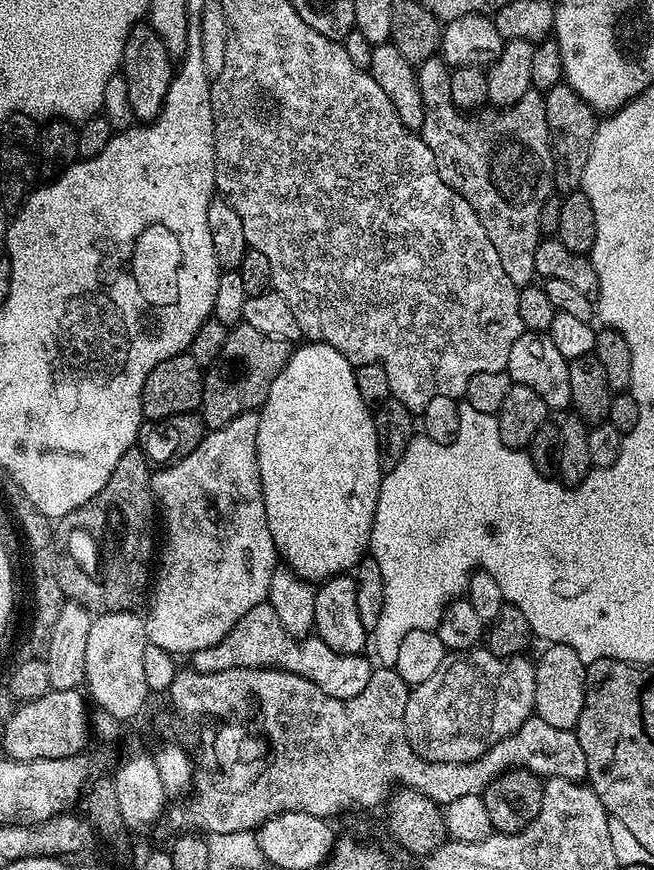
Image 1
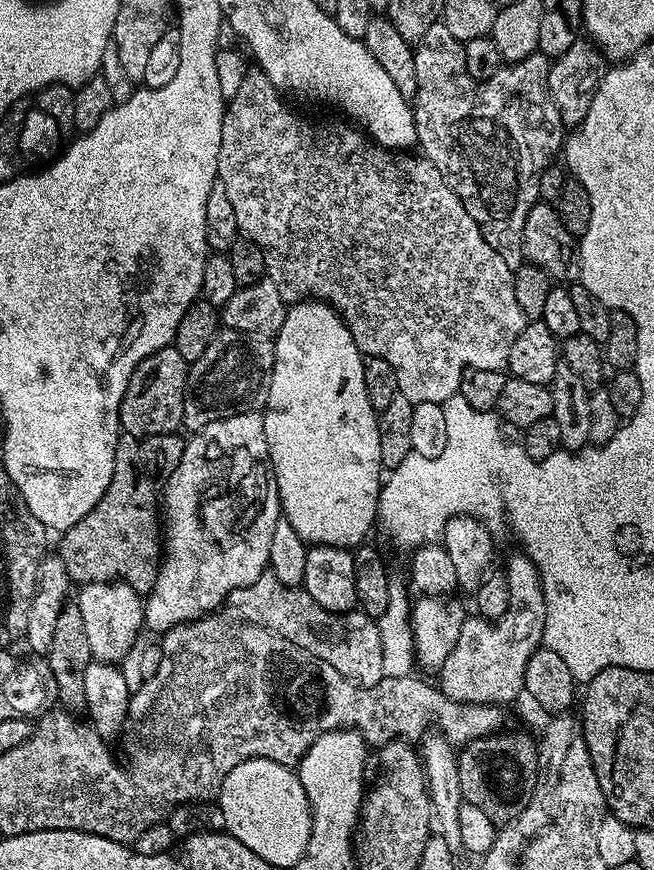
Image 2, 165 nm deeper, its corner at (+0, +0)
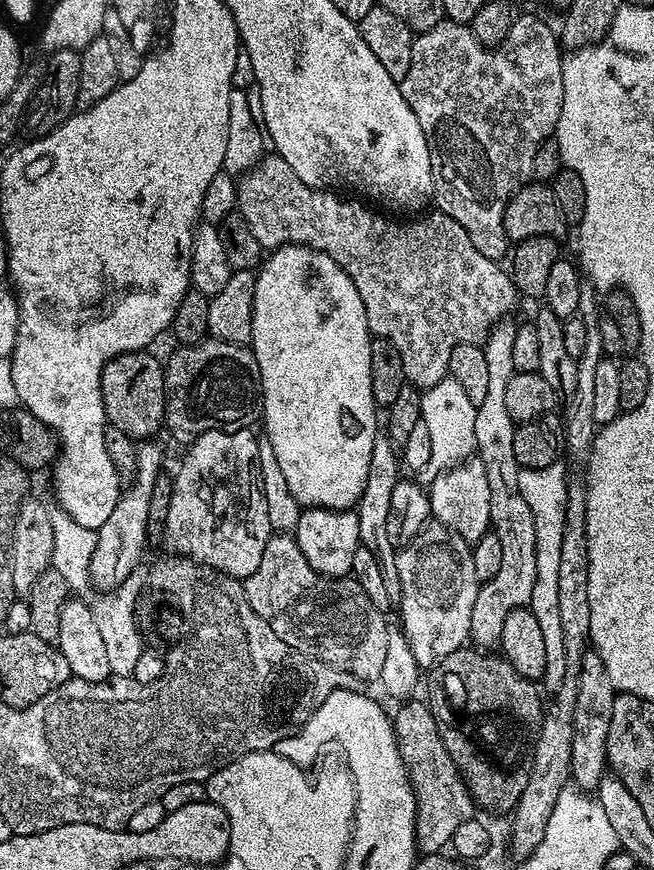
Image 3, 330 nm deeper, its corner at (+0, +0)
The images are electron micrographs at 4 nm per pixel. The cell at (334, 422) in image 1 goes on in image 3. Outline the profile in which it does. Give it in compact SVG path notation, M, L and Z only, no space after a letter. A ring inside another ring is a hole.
M284 244L267 253L266 259L256 272L250 341L250 347L260 371L262 420L264 416L262 432L268 438L270 446L274 448L274 455L278 458L283 477L286 478L286 486L290 486L290 492L304 508L352 510L360 503L360 495L366 486L366 470L370 470L370 450L374 450L374 442L378 435L378 429L376 429L378 406L370 390L370 342L373 338L366 322L366 306L362 306L362 298L358 295L354 282L350 282L350 274L346 274L346 270L342 270L342 266L334 262L334 258L301 244Z

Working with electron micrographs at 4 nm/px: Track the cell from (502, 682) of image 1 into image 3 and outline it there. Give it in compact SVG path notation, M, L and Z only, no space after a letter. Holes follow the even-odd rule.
M505 318L499 324L495 324L492 331L488 333L488 339L483 341L486 366L490 369L490 387L486 390L486 398L482 398L482 402L476 405L476 417L474 418L476 452L480 461L486 466L486 478L490 481L491 531L496 532L502 542L502 563L498 574L494 574L494 578L481 583L478 598L474 598L474 614L470 614L470 640L475 647L481 650L492 650L499 645L502 626L506 623L506 618L510 618L510 614L515 608L531 605L537 595L538 577L541 575L536 557L534 514L530 514L530 506L526 506L526 498L522 498L522 490L518 490L518 474L521 466L514 458L514 434L518 425L515 420L510 418L510 414L506 410L506 382L510 382L510 378L516 373L514 361L510 357L512 357L517 325L511 324L510 321L511 319Z

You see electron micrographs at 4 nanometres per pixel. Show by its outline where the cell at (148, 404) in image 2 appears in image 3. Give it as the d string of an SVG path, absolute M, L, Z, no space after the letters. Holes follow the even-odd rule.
M151 351L123 352L121 356L115 356L102 370L100 389L102 390L102 402L107 423L111 427L122 430L130 439L143 442L155 437L156 431L165 427L164 422L164 364L156 356L151 356Z

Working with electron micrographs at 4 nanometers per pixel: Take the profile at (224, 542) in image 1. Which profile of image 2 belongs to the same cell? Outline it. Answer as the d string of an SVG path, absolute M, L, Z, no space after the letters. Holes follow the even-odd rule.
M260 412L234 414L230 418L210 422L210 426L195 433L191 439L184 445L178 470L170 474L162 488L162 512L166 521L162 534L160 573L151 592L147 593L144 605L147 631L157 634L215 613L219 609L216 607L223 605L230 593L242 586L250 586L253 577L270 558L274 528L282 519L276 476L268 460L264 417Z

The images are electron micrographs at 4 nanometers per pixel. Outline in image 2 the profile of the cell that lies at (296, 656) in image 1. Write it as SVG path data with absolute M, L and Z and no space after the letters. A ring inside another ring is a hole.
M268 570L261 571L259 575L253 578L250 586L242 586L230 593L226 604L227 607L232 607L231 615L235 619L270 630L274 634L294 642L299 648L304 648L310 654L322 658L322 662L330 662L330 666L334 666L334 670L338 670L338 674L342 674L346 680L351 684L358 685L359 688L374 686L385 677L384 667L382 666L384 647L382 646L379 623L362 611L331 612L326 610L326 606L318 606L318 602L314 602L314 598L310 598L310 594L304 591L303 587L283 585Z

